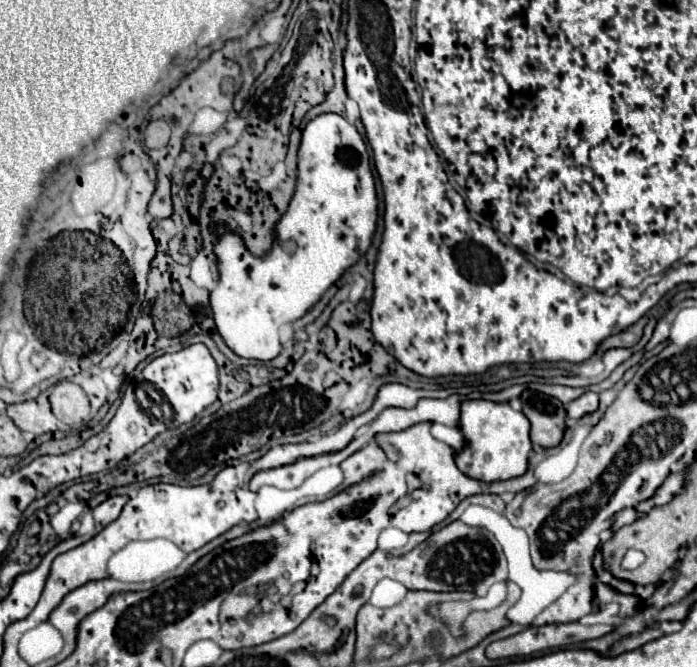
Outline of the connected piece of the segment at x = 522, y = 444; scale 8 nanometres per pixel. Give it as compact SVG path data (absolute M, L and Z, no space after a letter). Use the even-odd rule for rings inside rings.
M467 400L461 404L461 432L465 434L467 446L457 454L457 466L461 472L467 476L481 480L481 482L499 482L499 480L509 480L523 476L529 468L529 452L533 448L531 438L529 438L529 420L525 418L522 410L515 410L510 402L497 404L497 402L487 402L487 400Z

